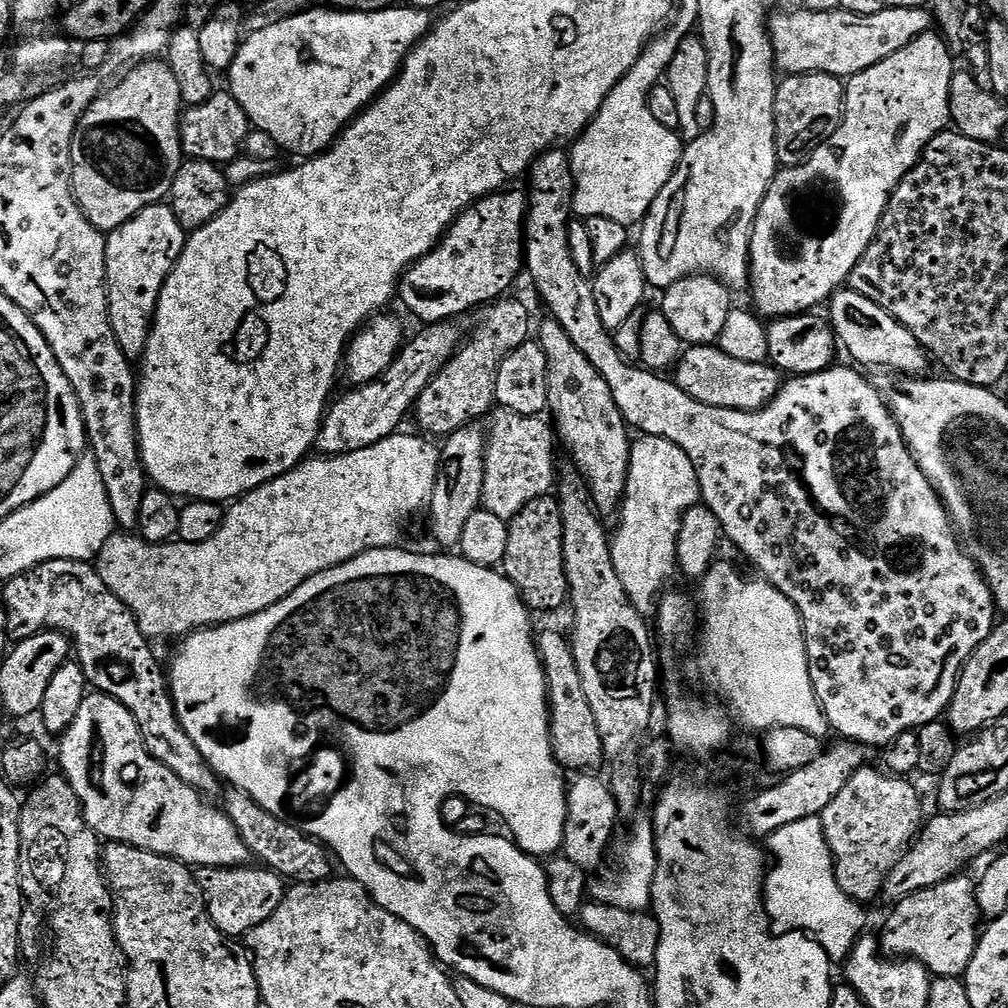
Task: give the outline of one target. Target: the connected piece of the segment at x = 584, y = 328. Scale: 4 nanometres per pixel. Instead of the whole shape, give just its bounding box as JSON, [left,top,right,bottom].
[524,150,998,750]

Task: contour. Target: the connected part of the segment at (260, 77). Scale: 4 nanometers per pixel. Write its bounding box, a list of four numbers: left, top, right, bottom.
[226,6,433,158]

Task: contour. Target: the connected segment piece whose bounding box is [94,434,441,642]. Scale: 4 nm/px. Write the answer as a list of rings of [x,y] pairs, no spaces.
[[[404,435],[388,436],[382,442],[374,442],[374,446],[366,446],[366,450],[350,454],[305,459],[297,468],[235,501],[225,511],[222,526],[206,542],[147,544],[136,534],[113,534],[96,556],[96,573],[132,611],[142,634],[152,642],[162,636],[183,638],[201,628],[250,618],[282,602],[302,582],[336,564],[344,564],[372,548],[390,548],[401,543],[404,523],[415,512],[423,513],[432,499],[441,453],[423,435]]]

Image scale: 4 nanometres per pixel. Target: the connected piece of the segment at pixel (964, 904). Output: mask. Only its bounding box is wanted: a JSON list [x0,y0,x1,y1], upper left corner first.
[879,874,982,977]

